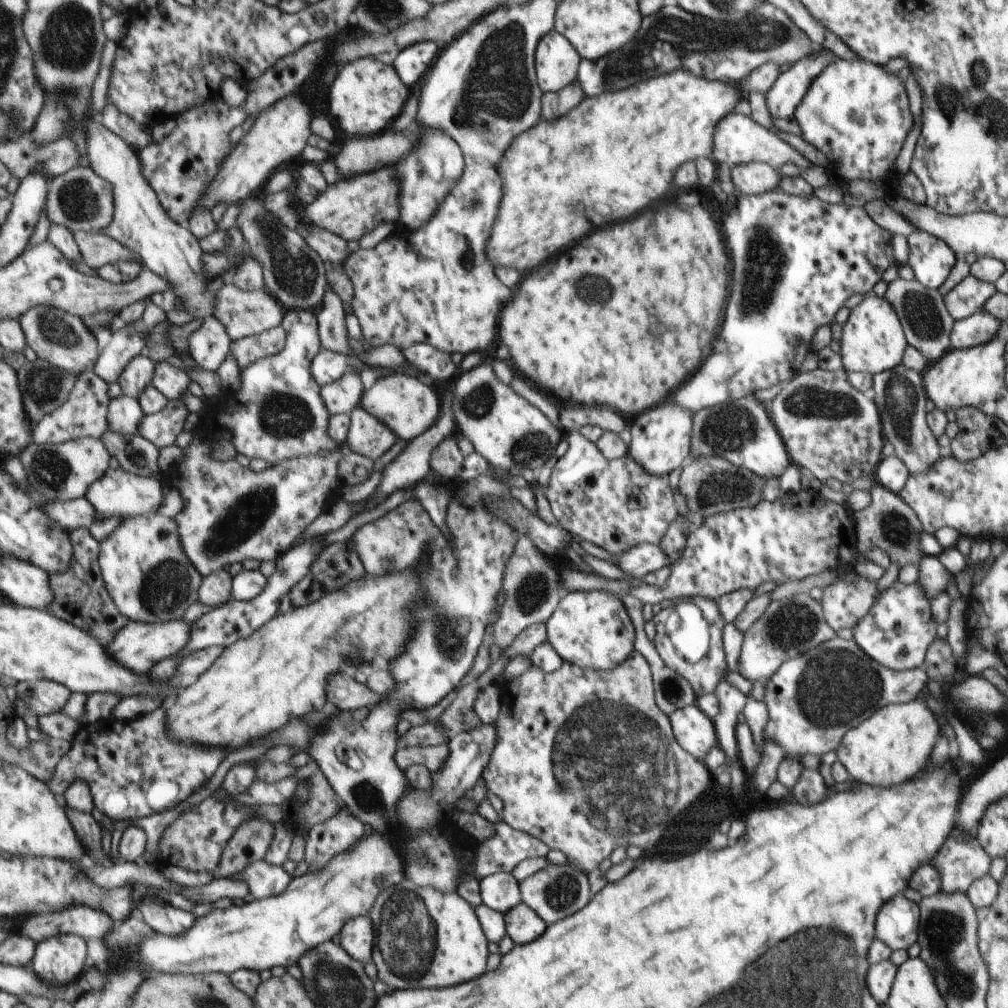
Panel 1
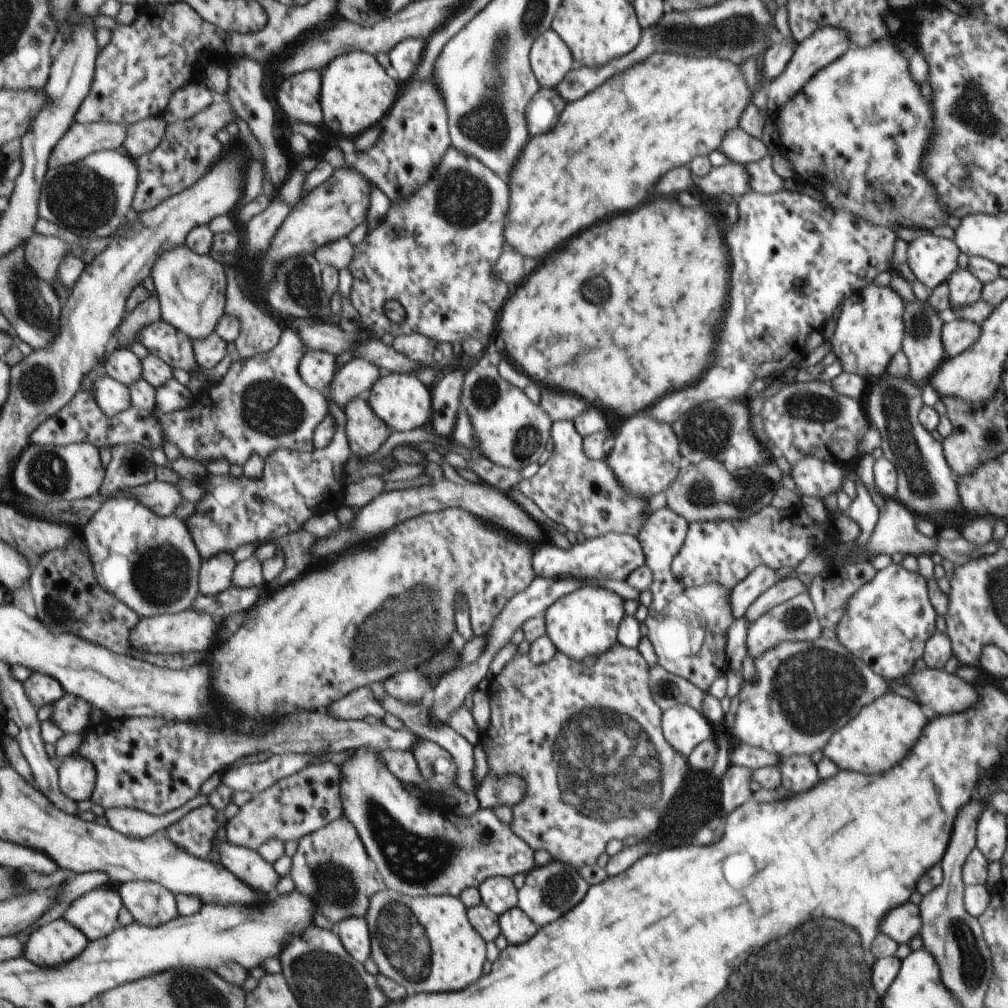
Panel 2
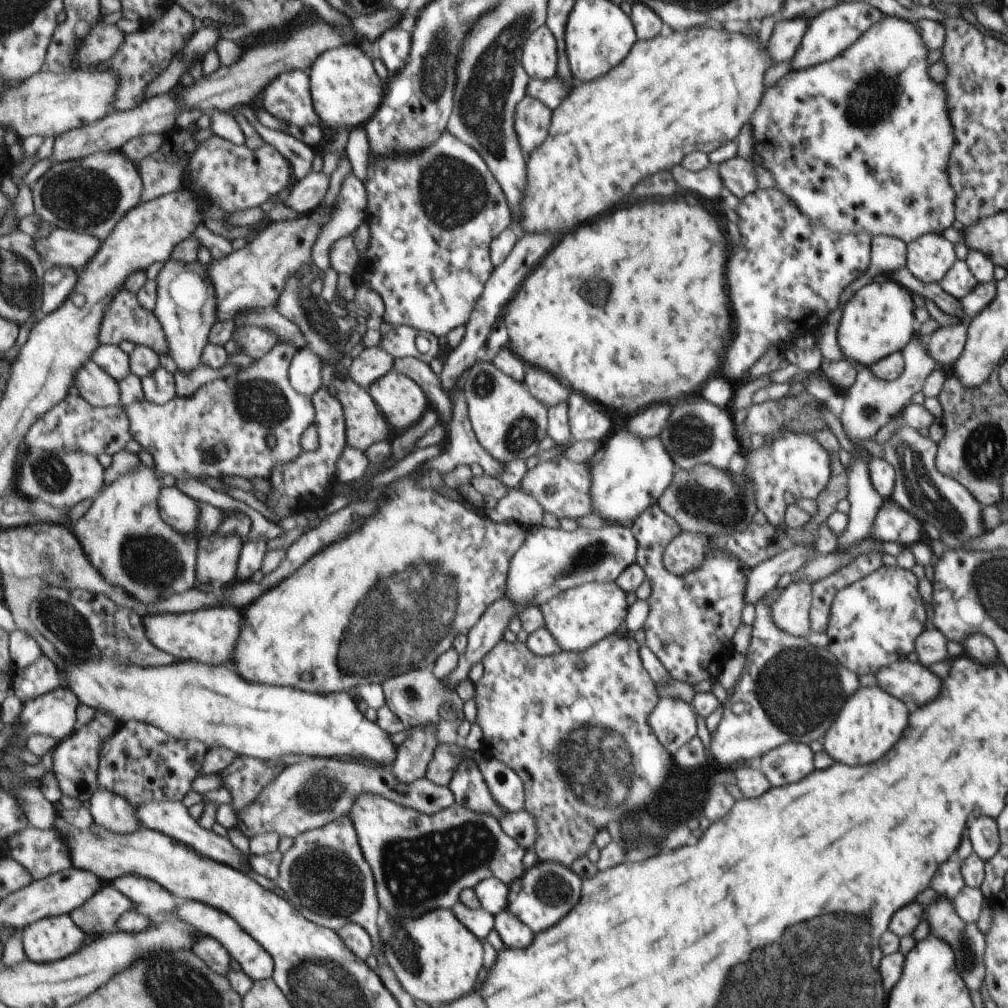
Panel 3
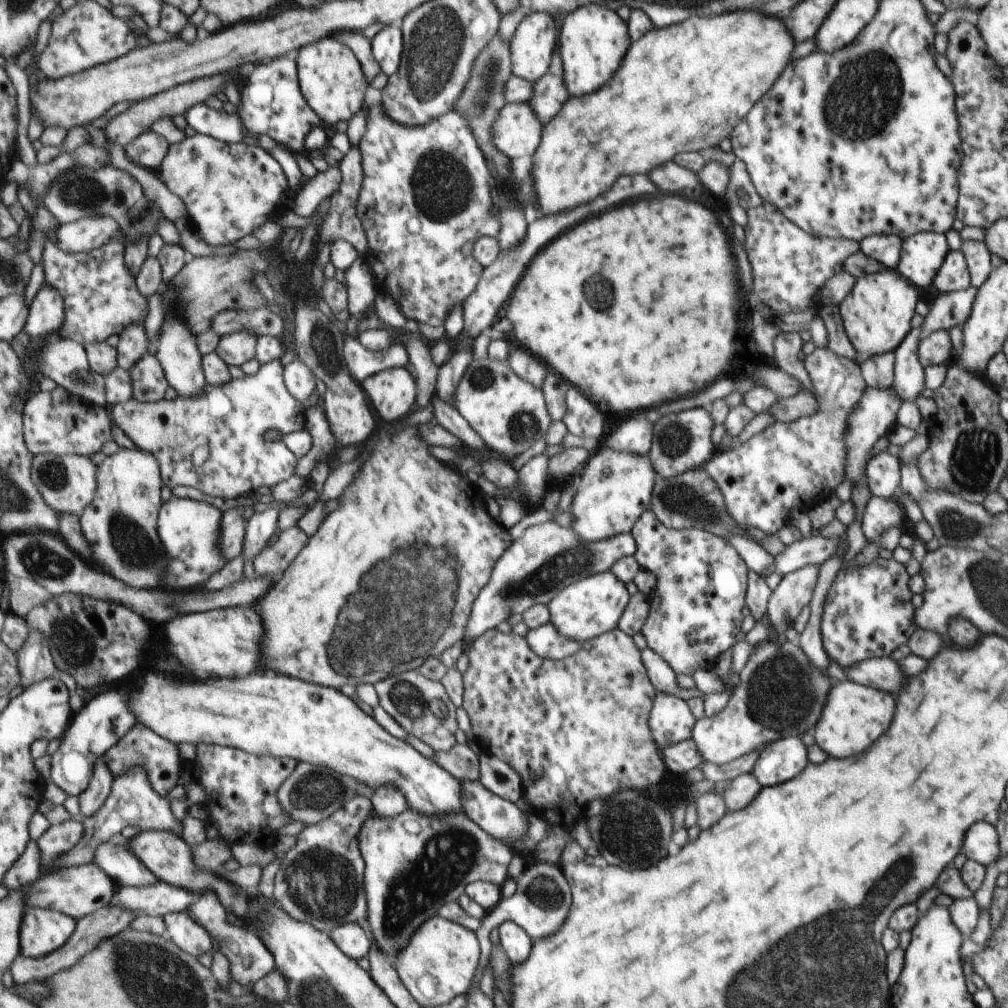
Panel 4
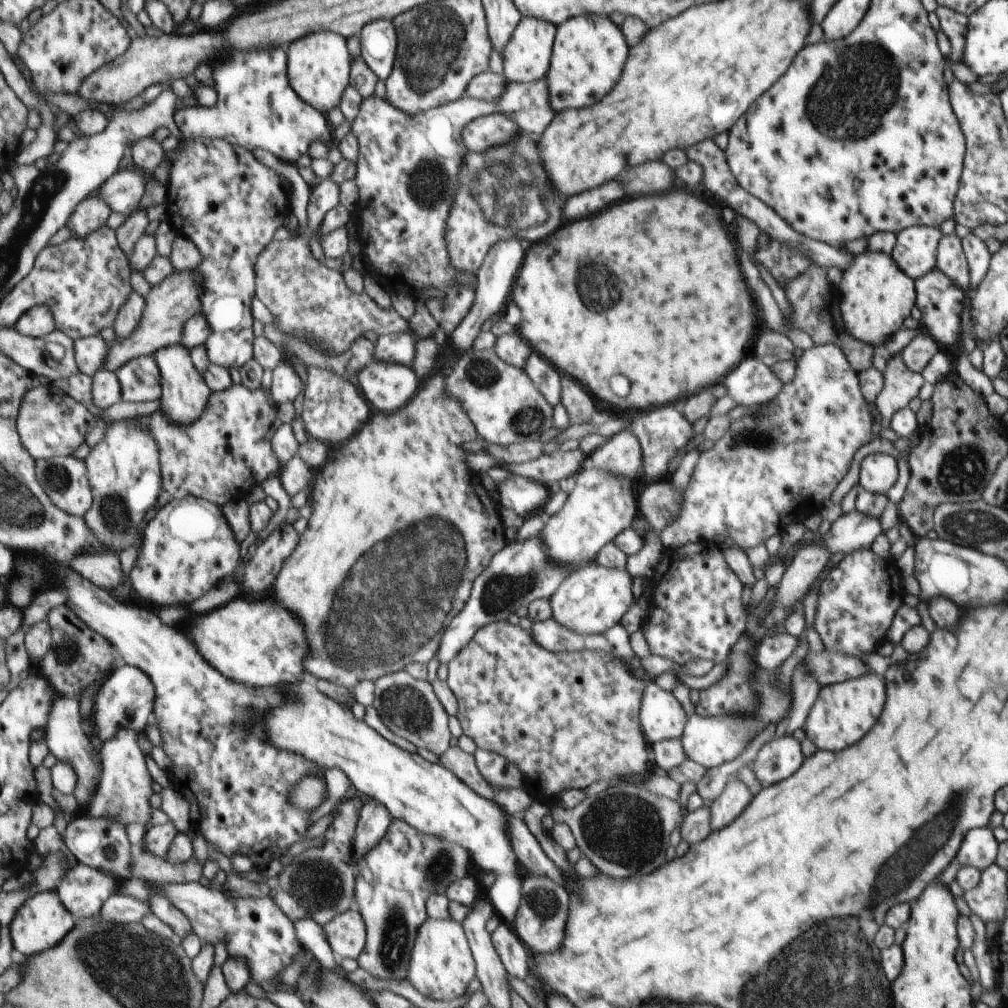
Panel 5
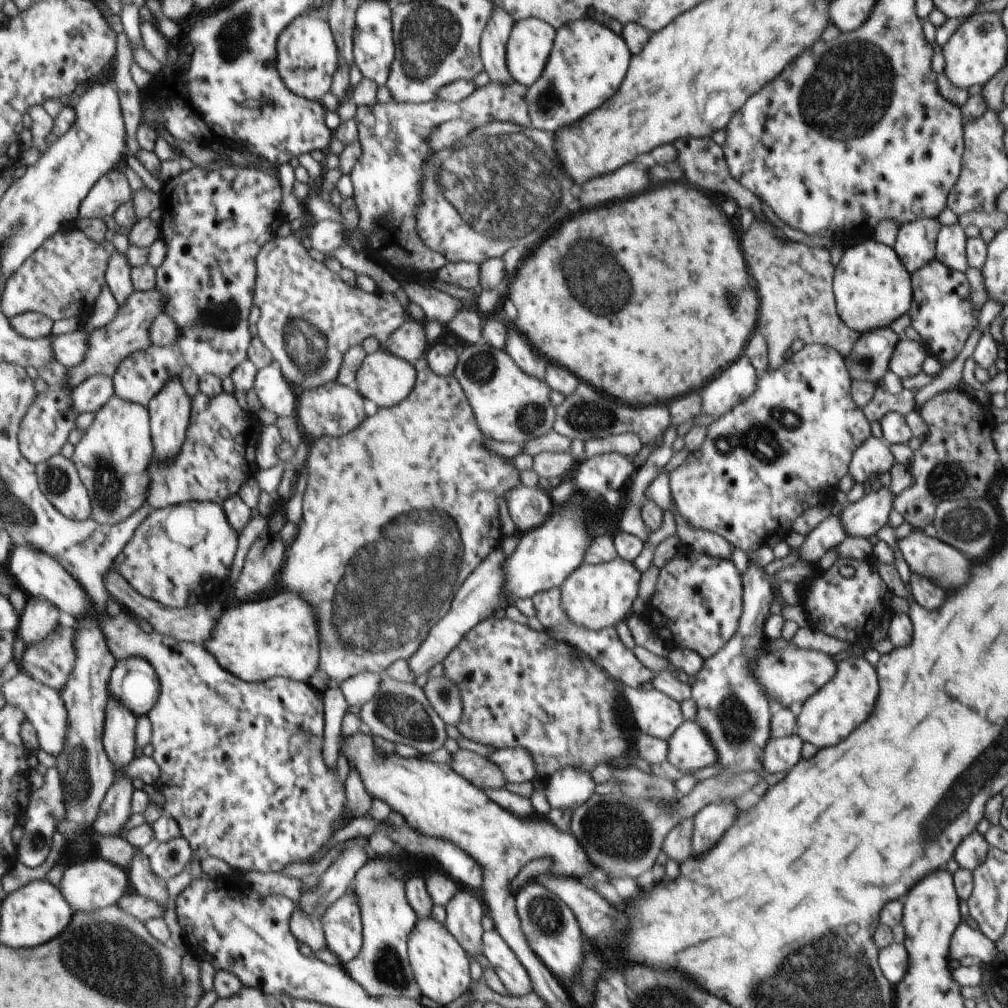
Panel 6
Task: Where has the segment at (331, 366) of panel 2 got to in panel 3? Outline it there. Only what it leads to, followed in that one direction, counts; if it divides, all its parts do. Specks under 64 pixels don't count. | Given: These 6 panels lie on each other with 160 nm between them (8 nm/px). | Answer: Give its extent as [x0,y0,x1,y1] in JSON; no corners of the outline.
[290,348,323,397]

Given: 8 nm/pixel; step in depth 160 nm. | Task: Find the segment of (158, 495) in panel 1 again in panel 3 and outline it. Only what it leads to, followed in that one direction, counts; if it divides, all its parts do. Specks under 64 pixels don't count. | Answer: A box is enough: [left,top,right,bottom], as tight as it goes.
[159,485,199,536]

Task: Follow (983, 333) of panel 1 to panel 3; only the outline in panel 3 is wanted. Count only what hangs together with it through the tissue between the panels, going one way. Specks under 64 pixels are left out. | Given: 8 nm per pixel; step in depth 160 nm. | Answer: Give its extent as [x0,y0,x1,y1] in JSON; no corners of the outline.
[926,324,967,368]

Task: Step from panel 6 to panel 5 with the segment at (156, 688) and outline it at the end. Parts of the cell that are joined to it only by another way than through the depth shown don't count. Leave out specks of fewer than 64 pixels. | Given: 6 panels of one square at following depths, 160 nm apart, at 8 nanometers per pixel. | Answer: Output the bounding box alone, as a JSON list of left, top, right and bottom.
[92,665,157,744]

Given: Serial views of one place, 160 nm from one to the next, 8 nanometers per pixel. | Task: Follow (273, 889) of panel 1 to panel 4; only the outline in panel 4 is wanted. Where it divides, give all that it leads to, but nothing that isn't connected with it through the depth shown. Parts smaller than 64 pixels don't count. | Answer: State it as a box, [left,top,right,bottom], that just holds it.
[42,767,183,876]

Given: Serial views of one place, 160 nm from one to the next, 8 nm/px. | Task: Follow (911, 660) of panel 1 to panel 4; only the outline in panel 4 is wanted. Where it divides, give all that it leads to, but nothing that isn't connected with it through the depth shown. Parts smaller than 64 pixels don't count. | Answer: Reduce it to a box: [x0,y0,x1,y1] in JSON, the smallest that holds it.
[820,557,917,669]

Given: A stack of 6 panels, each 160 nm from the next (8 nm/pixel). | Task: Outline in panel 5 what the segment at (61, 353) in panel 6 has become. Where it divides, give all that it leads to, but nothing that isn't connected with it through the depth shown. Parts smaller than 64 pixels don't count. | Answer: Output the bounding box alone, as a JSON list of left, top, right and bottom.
[74,335,111,378]

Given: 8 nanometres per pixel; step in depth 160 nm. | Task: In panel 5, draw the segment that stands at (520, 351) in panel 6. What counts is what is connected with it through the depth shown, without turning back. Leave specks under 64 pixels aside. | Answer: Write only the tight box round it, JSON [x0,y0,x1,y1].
[523,351,562,406]

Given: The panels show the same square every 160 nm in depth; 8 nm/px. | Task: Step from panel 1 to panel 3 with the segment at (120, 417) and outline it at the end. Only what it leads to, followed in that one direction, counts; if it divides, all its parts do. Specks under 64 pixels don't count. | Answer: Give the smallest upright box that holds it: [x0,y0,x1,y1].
[75,360,122,408]

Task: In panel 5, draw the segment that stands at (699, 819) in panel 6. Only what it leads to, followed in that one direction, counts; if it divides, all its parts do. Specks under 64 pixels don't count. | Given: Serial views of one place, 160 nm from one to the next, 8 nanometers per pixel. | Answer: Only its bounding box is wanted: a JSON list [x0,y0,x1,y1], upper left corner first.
[709,777,751,832]

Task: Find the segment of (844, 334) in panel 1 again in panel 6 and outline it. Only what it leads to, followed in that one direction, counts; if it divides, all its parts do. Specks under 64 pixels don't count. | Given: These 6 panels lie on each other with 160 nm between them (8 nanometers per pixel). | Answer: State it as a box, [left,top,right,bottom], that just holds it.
[834,237,911,334]

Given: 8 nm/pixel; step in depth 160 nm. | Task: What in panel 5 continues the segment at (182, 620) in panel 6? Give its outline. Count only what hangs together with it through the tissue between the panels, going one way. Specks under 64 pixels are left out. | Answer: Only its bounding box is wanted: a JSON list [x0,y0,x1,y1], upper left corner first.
[71,549,123,591]

